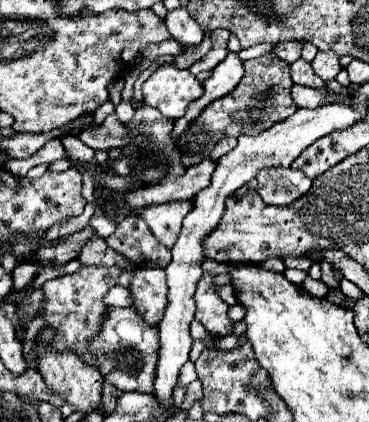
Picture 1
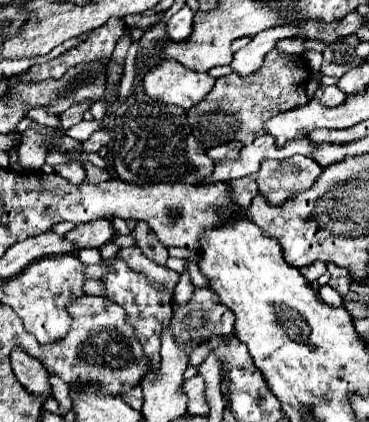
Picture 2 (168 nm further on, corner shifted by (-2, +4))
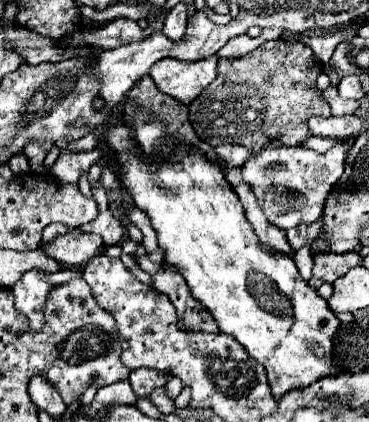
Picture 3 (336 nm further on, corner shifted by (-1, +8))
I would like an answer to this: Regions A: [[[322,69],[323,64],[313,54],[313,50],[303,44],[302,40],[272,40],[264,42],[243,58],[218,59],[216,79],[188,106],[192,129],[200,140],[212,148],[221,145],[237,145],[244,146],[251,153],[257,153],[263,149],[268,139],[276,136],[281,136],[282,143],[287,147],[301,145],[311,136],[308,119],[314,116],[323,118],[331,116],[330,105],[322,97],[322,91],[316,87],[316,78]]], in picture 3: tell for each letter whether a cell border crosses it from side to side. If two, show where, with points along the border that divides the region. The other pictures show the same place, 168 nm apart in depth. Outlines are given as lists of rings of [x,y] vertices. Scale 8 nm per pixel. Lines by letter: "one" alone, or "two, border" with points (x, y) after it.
A: one

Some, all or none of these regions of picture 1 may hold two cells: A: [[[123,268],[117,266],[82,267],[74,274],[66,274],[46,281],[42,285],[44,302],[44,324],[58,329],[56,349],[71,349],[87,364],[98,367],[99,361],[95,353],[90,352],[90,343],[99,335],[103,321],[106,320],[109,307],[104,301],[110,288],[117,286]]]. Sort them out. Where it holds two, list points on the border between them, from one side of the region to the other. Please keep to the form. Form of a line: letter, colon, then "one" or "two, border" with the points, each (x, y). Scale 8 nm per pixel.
A: one

